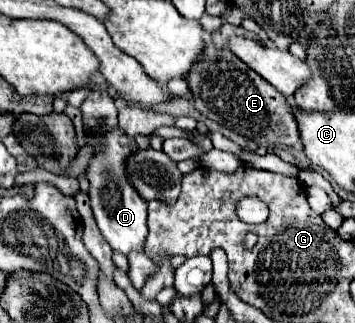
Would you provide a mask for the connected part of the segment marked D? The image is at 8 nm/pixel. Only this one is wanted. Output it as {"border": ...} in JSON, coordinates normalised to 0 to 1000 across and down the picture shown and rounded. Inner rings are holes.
{"border":[[[321,393],[315,406],[299,412],[254,412],[242,418],[242,443],[265,455],[265,486],[242,517],[242,548],[254,560],[248,579],[248,610],[254,635],[276,690],[276,709],[287,715],[293,740],[310,752],[315,771],[338,783],[366,783],[372,771],[400,765],[411,746],[411,622],[389,610],[389,591],[366,560],[355,560],[355,486],[377,474],[372,430],[349,412],[349,399]]]}

